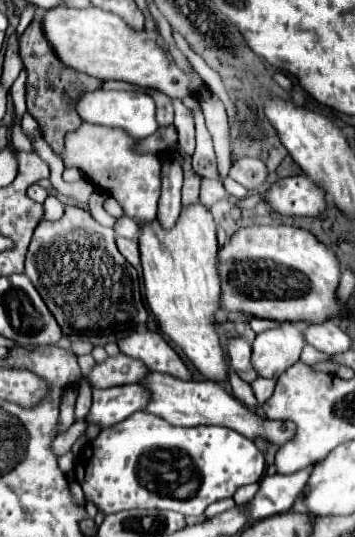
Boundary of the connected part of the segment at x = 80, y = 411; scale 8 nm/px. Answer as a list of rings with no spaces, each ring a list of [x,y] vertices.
[[[85,381],[80,383],[78,398],[75,405],[75,420],[84,419],[92,404],[92,391]]]

